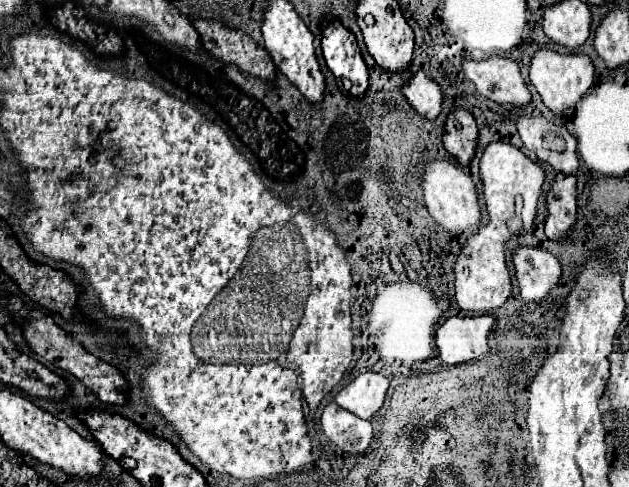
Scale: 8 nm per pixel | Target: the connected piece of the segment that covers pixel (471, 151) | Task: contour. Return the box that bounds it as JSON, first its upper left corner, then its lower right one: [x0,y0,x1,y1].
[443,108,477,166]

